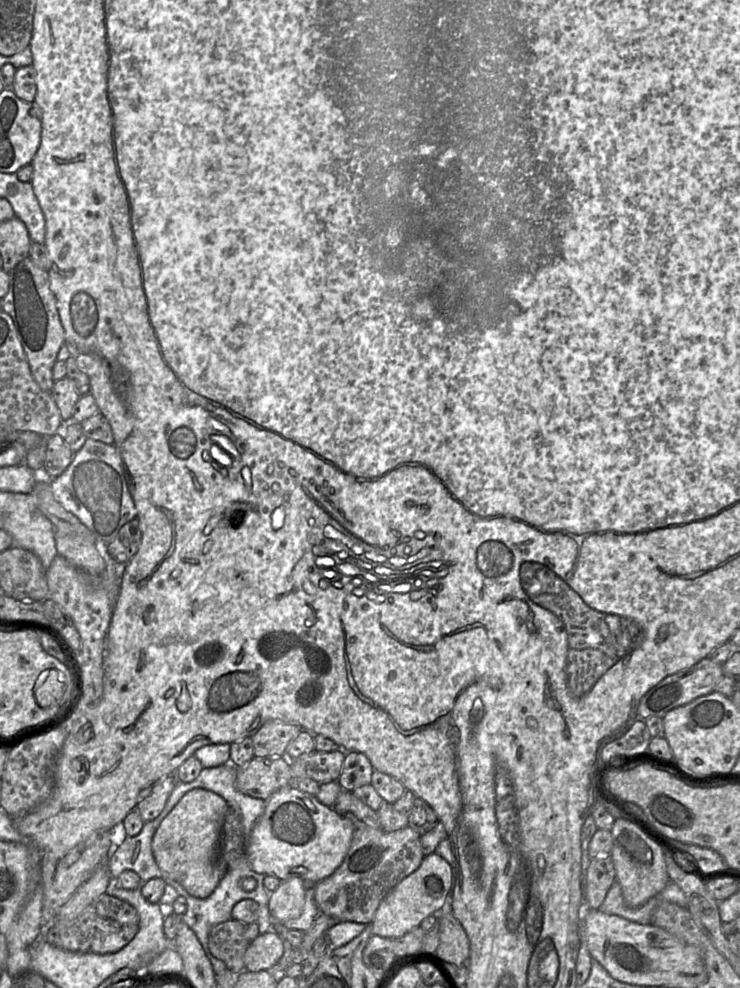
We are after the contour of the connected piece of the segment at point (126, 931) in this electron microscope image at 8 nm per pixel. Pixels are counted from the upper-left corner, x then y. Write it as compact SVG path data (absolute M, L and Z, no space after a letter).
M108 893L101 895L73 919L57 919L45 932L45 940L66 951L97 954L115 953L124 948L139 931L139 915L128 902Z

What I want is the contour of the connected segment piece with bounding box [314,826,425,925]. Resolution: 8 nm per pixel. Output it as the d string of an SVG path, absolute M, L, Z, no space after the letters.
M406 826L387 832L383 829L355 829L351 846L342 864L315 887L315 902L320 911L335 921L370 925L384 897L404 878L413 873L424 859L421 835Z

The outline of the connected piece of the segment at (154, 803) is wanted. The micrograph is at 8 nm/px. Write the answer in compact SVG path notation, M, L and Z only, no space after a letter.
M167 775L152 787L141 790L136 809L144 822L155 819L161 813L177 782L175 775Z

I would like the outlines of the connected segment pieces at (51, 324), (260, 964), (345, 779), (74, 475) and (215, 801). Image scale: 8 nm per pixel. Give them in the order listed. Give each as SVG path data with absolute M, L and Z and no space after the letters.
M30 256L20 261L9 273L10 284L2 299L2 309L13 320L21 345L26 354L31 374L39 387L52 392L53 367L60 348L65 344L65 333L56 305L56 297L50 288L49 273L38 267Z
M275 931L260 934L246 950L245 969L250 972L274 969L283 953L283 939Z
M346 752L342 770L337 782L343 790L351 791L371 784L374 768L361 752Z
M88 438L83 447L74 453L67 469L59 477L50 479L50 485L55 499L88 527L97 540L105 543L111 543L118 535L120 528L137 517L137 508L128 489L123 463L113 445Z
M194 788L173 807L153 836L152 851L161 871L179 882L190 895L196 898L209 897L226 874L227 868L218 859L218 849L228 808L229 805L222 796L204 788Z

